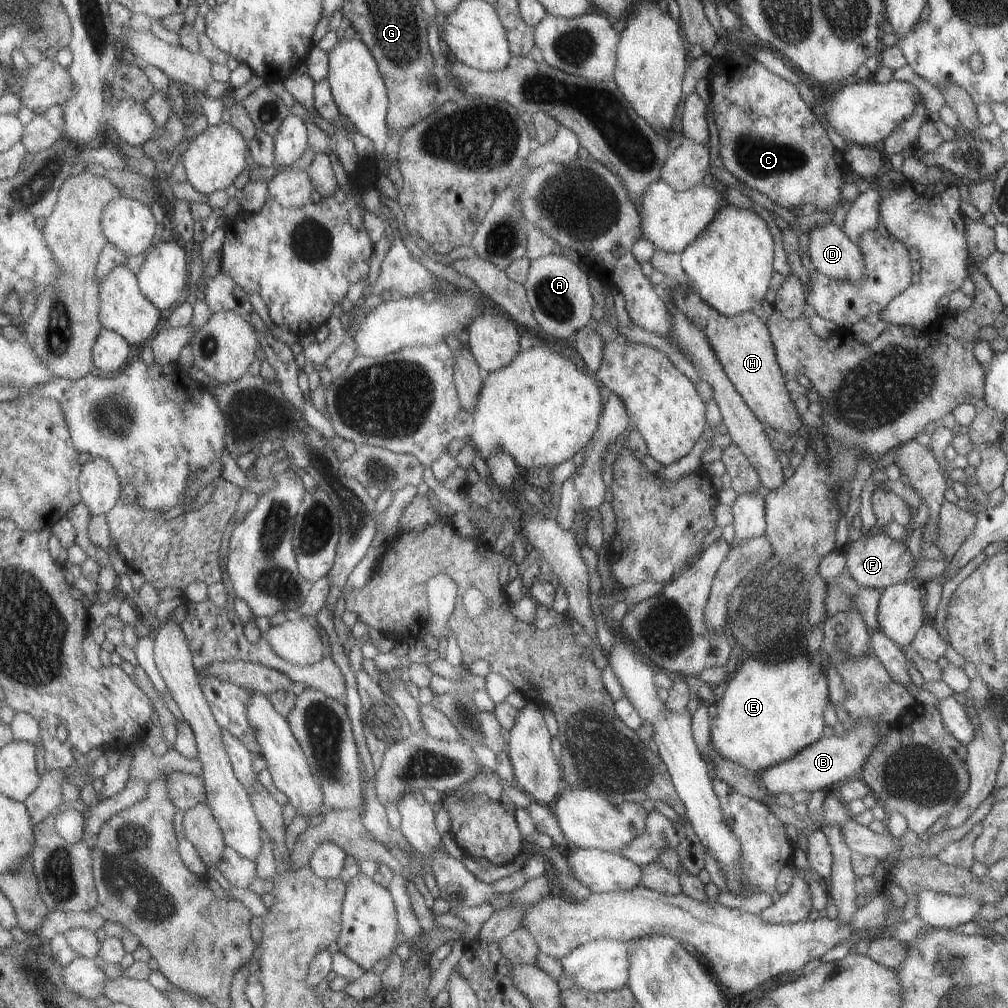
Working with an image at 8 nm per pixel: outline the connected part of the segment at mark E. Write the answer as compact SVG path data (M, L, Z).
M798 651L797 657L779 663L763 663L762 660L742 656L738 662L735 674L725 682L725 686L723 686L723 694L721 694L721 698L715 701L714 704L715 716L710 718L709 724L709 745L711 746L711 749L722 760L737 764L738 766L745 768L748 772L757 774L761 773L763 770L769 769L775 764L779 764L779 762L787 761L791 756L798 754L803 748L810 746L813 742L816 742L822 737L823 728L826 727L822 720L822 713L824 707L829 704L826 676L820 670L819 662L813 663L806 656L804 651Z

